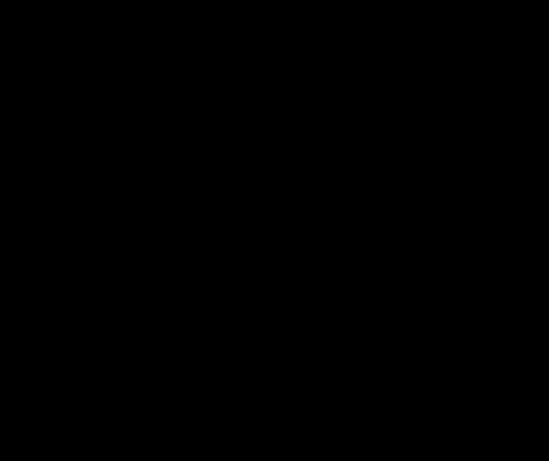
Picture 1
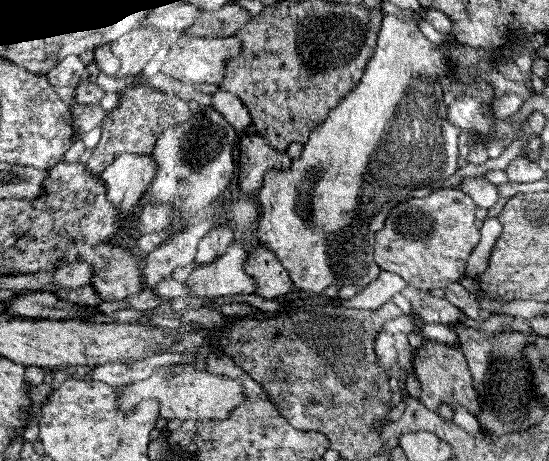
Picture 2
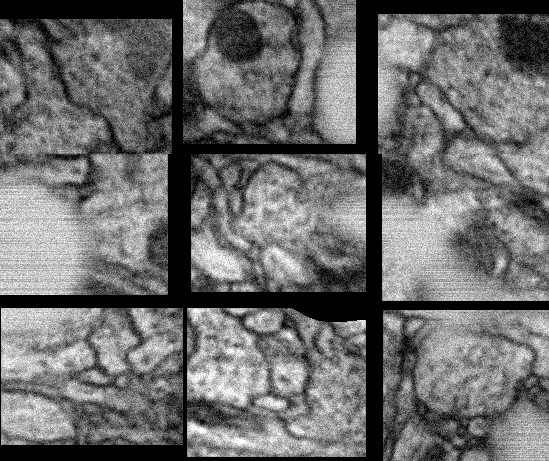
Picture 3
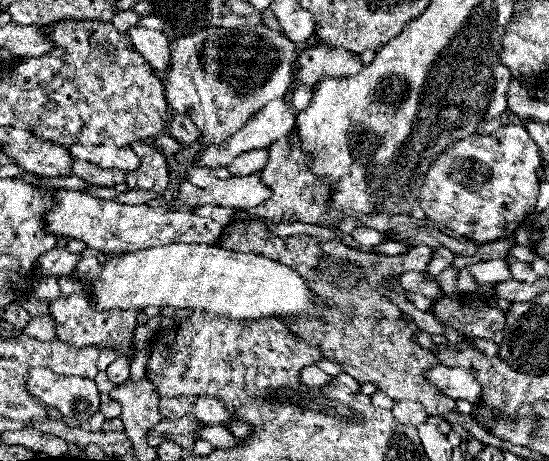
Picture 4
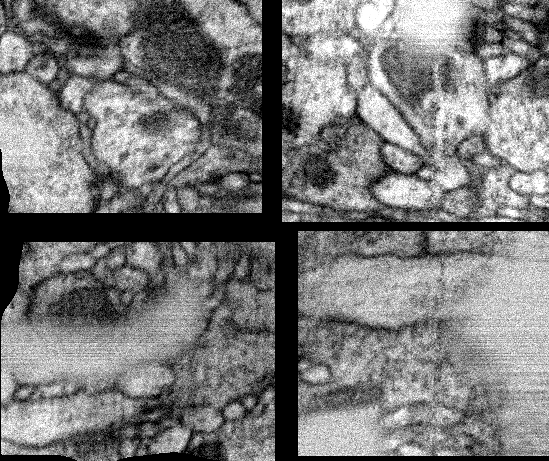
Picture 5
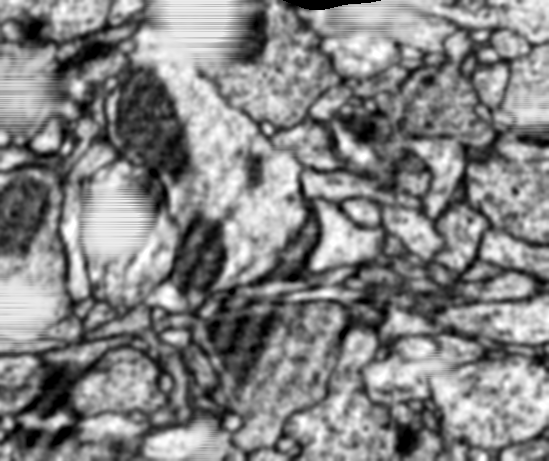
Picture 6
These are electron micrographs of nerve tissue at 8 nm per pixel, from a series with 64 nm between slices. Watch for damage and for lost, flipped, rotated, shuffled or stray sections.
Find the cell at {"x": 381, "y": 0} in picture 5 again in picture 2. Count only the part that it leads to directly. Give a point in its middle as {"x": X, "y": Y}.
{"x": 237, "y": 115}

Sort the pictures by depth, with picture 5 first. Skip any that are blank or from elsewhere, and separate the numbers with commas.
5, 4, 2, 6, 3

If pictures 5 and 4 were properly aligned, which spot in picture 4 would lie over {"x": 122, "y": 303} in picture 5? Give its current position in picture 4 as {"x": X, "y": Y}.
{"x": 510, "y": 315}

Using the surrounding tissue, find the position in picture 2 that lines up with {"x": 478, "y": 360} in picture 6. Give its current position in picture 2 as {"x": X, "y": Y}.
{"x": 111, "y": 383}

